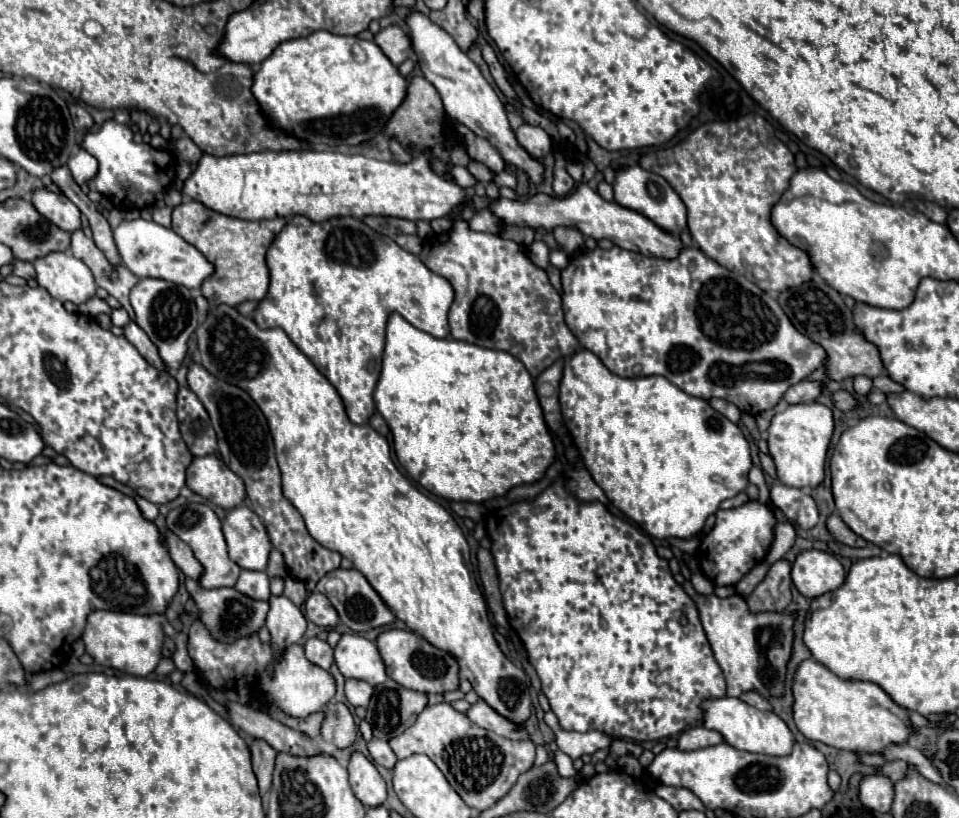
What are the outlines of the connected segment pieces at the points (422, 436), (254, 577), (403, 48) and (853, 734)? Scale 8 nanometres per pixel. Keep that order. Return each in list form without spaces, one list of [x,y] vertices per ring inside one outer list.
[[[393,313],[389,317],[389,323],[387,323],[387,341],[385,341],[385,351],[383,351],[383,369],[381,369],[379,383],[375,387],[375,405],[377,405],[377,411],[383,415],[383,419],[387,421],[387,425],[389,425],[389,429],[393,433],[393,447],[395,447],[395,455],[397,455],[401,467],[421,487],[425,487],[429,493],[433,493],[437,497],[443,497],[443,499],[485,503],[489,499],[503,497],[511,487],[539,481],[545,475],[547,467],[555,461],[555,443],[553,443],[553,437],[551,437],[551,433],[549,433],[549,429],[545,425],[543,411],[541,411],[539,399],[535,395],[533,379],[531,379],[531,375],[527,373],[525,365],[519,359],[511,357],[509,353],[477,347],[477,345],[471,345],[471,343],[465,343],[465,341],[455,341],[455,339],[441,341],[441,339],[435,339],[429,333],[419,331],[413,325],[409,325],[397,313]]]
[[[243,569],[237,583],[235,583],[235,589],[251,599],[269,599],[271,593],[269,593],[269,577],[265,571],[247,571]]]
[[[391,25],[375,35],[375,43],[381,47],[381,51],[395,63],[401,65],[405,59],[413,55],[413,45],[405,29],[399,25]]]
[[[807,659],[799,665],[793,695],[793,719],[797,729],[811,741],[821,741],[843,751],[881,755],[889,745],[901,745],[915,733],[909,711],[899,707],[879,685],[841,679],[815,659]]]

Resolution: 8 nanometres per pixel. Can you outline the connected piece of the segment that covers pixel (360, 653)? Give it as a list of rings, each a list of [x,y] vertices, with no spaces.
[[[345,633],[335,647],[335,663],[343,677],[363,679],[369,685],[387,681],[385,663],[377,651],[377,645],[363,635]]]

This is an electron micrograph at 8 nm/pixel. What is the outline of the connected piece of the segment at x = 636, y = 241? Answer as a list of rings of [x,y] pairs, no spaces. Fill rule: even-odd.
[[[587,183],[577,185],[577,189],[567,195],[567,197],[547,197],[547,195],[535,195],[525,203],[519,201],[509,201],[509,199],[499,199],[493,205],[493,213],[503,219],[505,223],[511,225],[525,225],[525,227],[545,227],[545,229],[553,229],[557,225],[573,225],[577,227],[583,235],[593,237],[593,239],[609,239],[615,245],[619,245],[621,249],[627,251],[635,251],[647,257],[661,257],[661,259],[677,259],[679,253],[683,251],[683,241],[681,237],[661,229],[659,225],[655,225],[649,217],[631,211],[627,207],[621,207],[617,203],[609,203],[605,201],[599,193],[595,193]]]

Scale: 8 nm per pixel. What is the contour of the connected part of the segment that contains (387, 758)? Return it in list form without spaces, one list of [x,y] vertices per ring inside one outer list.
[[[373,739],[373,741],[369,743],[369,753],[371,753],[371,757],[375,759],[377,765],[383,765],[383,767],[387,767],[387,769],[393,769],[395,763],[397,763],[397,757],[395,757],[395,753],[393,753],[393,749],[389,747],[387,741]]]

